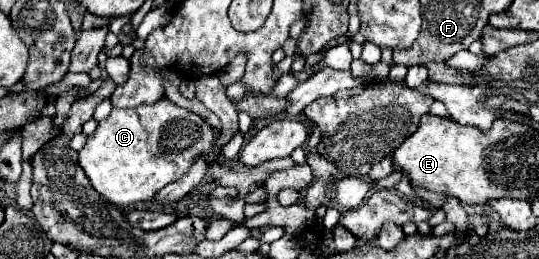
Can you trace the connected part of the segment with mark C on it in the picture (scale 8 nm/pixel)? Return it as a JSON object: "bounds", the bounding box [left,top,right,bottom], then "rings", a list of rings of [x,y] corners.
{"bounds":[78,97,216,207],"rings":[[[162,97],[162,101],[150,105],[148,113],[112,109],[110,117],[98,123],[98,129],[78,151],[78,163],[106,201],[128,207],[150,201],[158,189],[184,177],[196,157],[212,151],[214,141],[216,133],[208,123],[190,123],[188,109]]]}

